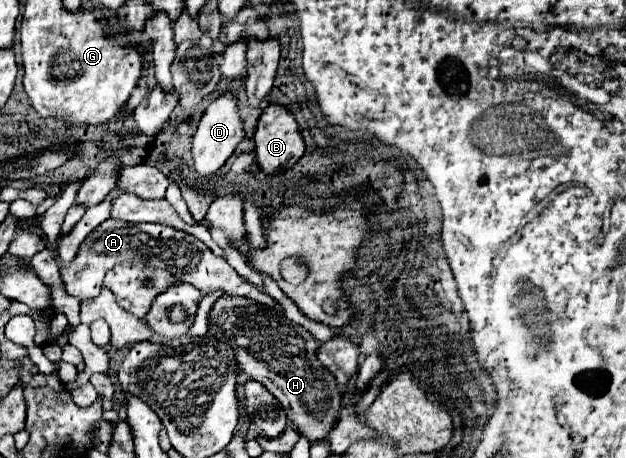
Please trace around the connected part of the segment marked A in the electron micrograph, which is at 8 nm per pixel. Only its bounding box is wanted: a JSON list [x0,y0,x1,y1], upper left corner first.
[60,218,278,306]

